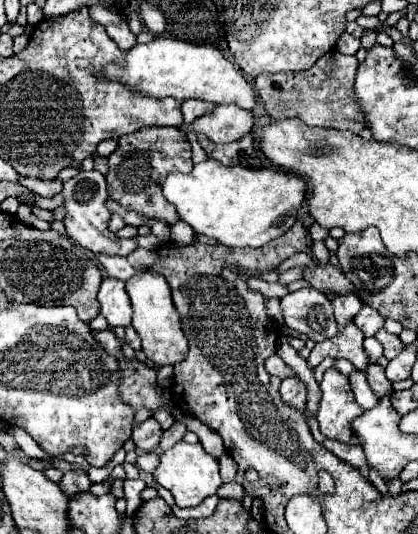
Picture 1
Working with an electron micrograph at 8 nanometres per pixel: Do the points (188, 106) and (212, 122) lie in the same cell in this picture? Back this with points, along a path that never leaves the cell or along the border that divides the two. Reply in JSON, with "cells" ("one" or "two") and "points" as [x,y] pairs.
{"cells":"two","points":[[184,122],[188,124],[192,123],[194,122],[194,120],[201,118],[203,115],[207,115],[207,113],[212,113],[215,110],[216,106]]}

